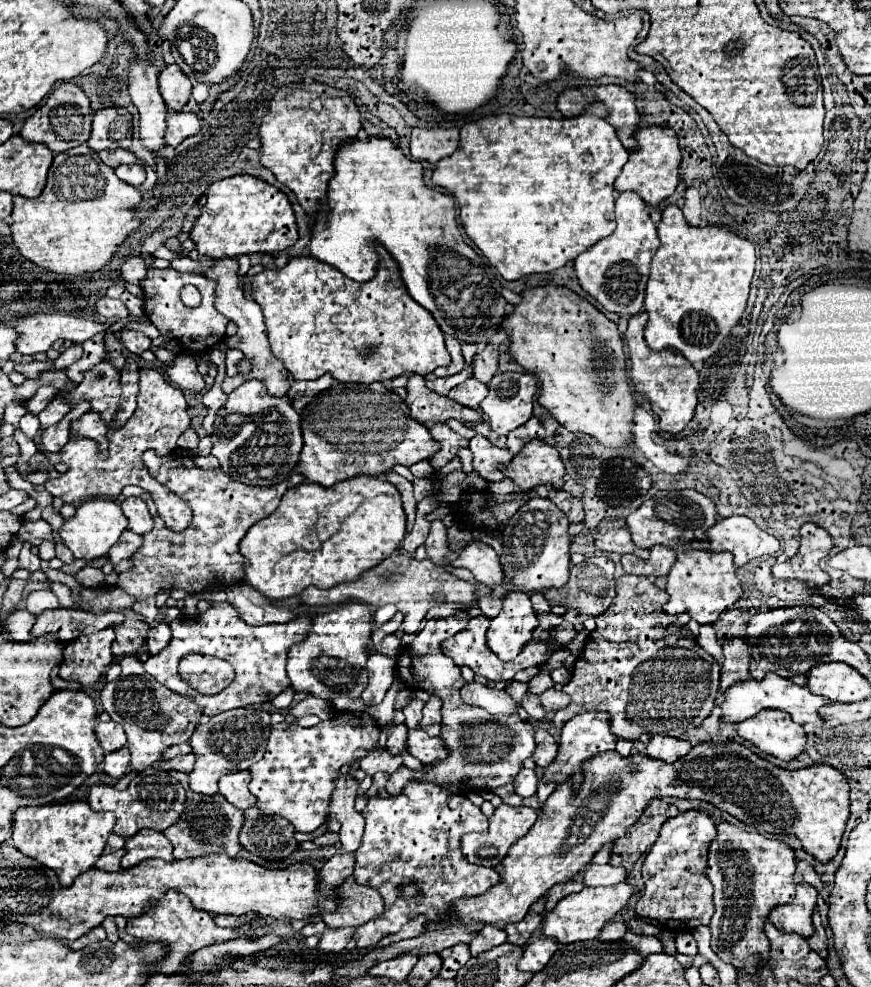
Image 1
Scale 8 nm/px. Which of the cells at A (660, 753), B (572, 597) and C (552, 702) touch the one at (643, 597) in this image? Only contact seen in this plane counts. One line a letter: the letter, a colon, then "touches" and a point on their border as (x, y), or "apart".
A: touches (665, 736)
B: touches (611, 601)
C: touches (565, 705)

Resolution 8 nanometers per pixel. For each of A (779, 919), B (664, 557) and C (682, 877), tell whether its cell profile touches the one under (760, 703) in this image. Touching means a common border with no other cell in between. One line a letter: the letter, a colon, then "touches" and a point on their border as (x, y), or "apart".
A: apart
B: apart
C: apart

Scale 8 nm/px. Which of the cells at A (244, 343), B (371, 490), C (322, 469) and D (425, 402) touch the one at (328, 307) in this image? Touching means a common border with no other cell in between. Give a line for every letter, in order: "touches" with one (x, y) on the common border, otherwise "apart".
A: touches (268, 338)
B: apart
C: touches (353, 383)
D: touches (419, 374)

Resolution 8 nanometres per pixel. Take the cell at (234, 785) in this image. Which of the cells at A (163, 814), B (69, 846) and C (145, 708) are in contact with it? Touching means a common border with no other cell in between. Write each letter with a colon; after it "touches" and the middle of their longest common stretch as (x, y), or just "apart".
A: apart
B: apart
C: apart

